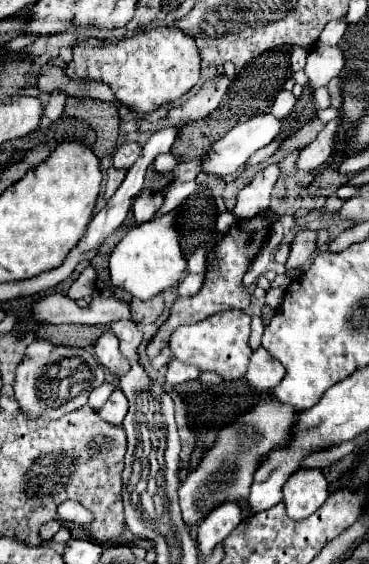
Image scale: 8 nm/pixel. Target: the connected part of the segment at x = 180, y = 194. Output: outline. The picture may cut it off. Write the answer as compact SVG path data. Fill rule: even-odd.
M173 181L167 189L165 189L165 203L161 207L161 211L157 215L163 215L163 213L169 213L173 211L175 207L179 207L181 201L185 201L189 195L193 195L197 189L197 183L191 181L191 183L177 183Z

